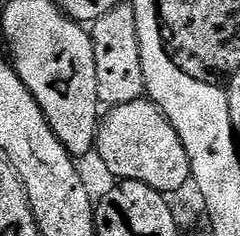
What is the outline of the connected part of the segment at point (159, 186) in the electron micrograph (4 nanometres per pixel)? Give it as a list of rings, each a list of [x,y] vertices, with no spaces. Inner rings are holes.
[[[151,99],[111,106],[96,131],[94,150],[120,181],[146,183],[165,195],[173,195],[192,181],[186,147],[178,131],[174,131],[164,112]]]

